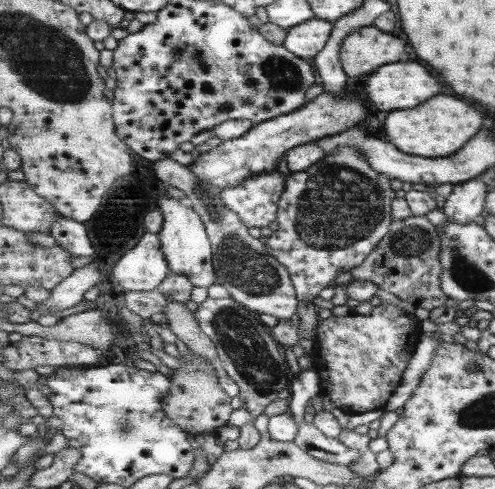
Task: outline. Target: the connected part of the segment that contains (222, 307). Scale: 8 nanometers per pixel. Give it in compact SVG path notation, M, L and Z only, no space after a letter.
M208 297L199 304L195 312L201 328L215 341L220 352L220 360L230 377L236 381L245 402L245 408L251 412L253 420L241 429L240 448L253 450L263 440L257 420L266 413L267 407L279 399L283 388L290 389L293 370L285 357L283 346L271 336L269 328L261 320L261 313L247 308L233 297L213 299Z

